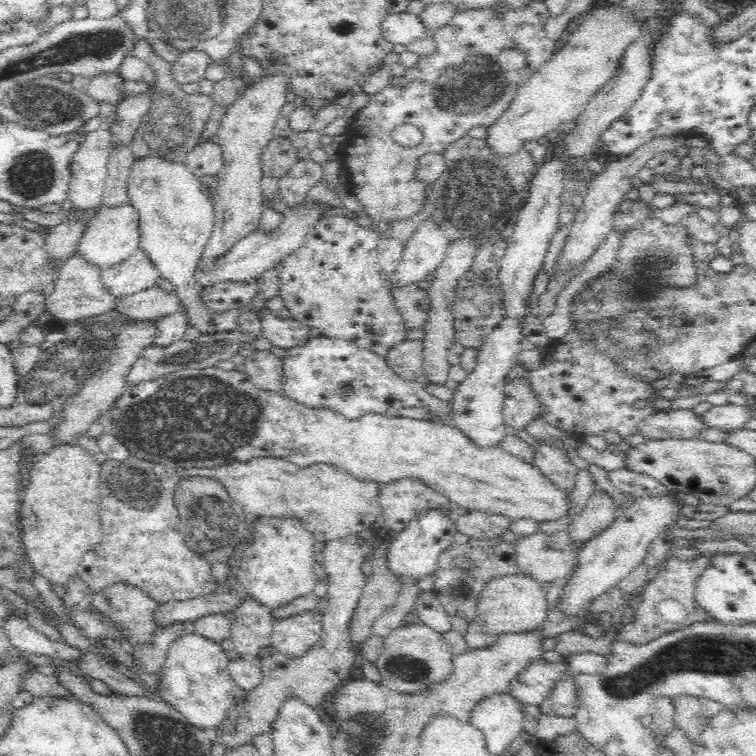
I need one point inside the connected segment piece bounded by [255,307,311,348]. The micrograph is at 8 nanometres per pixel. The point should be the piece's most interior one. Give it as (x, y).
(282, 332)

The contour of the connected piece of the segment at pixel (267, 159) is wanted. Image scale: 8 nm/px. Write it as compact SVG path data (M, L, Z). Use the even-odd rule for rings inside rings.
M274 136L263 152L261 167L266 176L282 178L298 159L298 153L288 137Z

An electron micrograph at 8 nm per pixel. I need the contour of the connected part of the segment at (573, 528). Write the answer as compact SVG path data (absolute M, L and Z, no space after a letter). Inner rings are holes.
M596 490L588 499L582 516L576 516L567 527L569 535L580 544L592 539L593 533L599 534L617 518L618 509L606 491Z

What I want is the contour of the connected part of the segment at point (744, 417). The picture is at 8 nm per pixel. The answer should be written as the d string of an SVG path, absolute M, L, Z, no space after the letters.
M729 403L724 406L712 406L709 410L696 414L698 421L708 428L717 428L723 431L742 428L754 416L754 413L742 405Z

